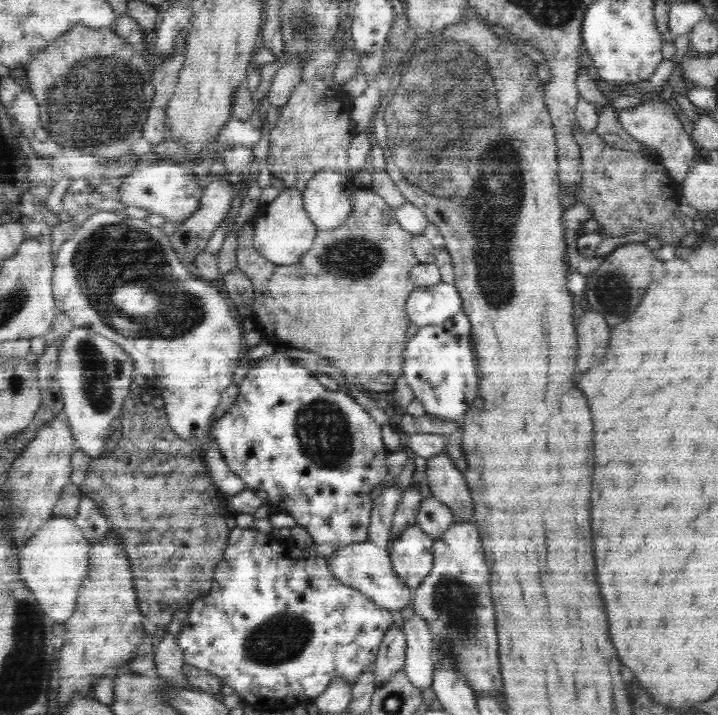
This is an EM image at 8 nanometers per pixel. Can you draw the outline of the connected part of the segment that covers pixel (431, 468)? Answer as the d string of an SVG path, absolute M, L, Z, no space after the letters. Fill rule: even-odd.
M447 451L427 458L423 475L432 497L445 504L458 521L474 520L472 493L464 481L464 471L455 465Z

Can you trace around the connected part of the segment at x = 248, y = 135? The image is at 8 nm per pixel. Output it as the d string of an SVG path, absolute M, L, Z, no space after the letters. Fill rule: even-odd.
M254 114L246 122L233 116L218 132L216 143L222 148L245 146L252 149L261 137L265 136L262 130L262 120L258 114Z

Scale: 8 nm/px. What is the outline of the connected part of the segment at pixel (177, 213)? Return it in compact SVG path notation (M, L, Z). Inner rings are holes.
M156 160L148 166L138 164L134 172L130 171L124 179L121 180L119 192L122 192L122 202L127 204L138 204L142 208L148 208L152 212L160 212L166 218L170 216L172 220L185 220L190 214L195 213L202 206L202 190L200 182L202 177L190 174L194 162L184 160L182 168L180 164L174 164L170 160Z

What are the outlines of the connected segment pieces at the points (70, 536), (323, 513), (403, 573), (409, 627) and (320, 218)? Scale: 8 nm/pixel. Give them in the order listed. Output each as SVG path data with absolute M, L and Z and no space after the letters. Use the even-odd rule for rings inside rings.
M52 517L29 539L24 549L19 551L19 579L36 594L36 600L40 602L44 614L54 618L56 623L66 622L76 608L78 588L90 568L90 550L91 543L72 519Z
M275 352L274 356L265 356L255 361L254 366L248 372L248 376L239 384L236 402L231 404L229 409L215 420L211 428L211 438L215 438L215 443L226 464L234 474L237 474L246 483L248 489L264 490L268 493L267 503L273 511L287 513L294 517L298 525L306 529L316 544L328 544L328 546L336 548L367 541L373 510L370 491L381 484L389 474L386 465L389 451L382 441L380 428L381 426L374 421L372 415L356 402L348 392L340 388L329 390L324 388L322 384L318 384L318 381L312 382L312 378L304 370L298 372L298 362L288 362L288 358L282 356L282 352Z
M416 523L392 540L387 546L394 573L410 588L420 586L433 568L433 546L435 539L426 535Z
M414 614L411 618L405 620L403 632L406 638L404 671L408 675L408 680L412 682L414 687L420 690L431 688L436 659L432 656L434 651L434 638L430 630L430 625L428 625L426 619L422 619Z
M323 169L305 186L304 208L318 231L342 226L351 213L351 194L356 187L338 170Z

